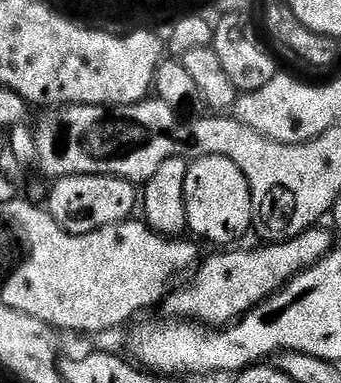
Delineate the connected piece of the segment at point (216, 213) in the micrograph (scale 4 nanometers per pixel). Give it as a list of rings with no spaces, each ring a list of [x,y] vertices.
[[[214,153],[194,160],[185,177],[185,213],[187,231],[215,245],[235,245],[246,231],[252,230],[251,190],[245,173],[233,161]]]

